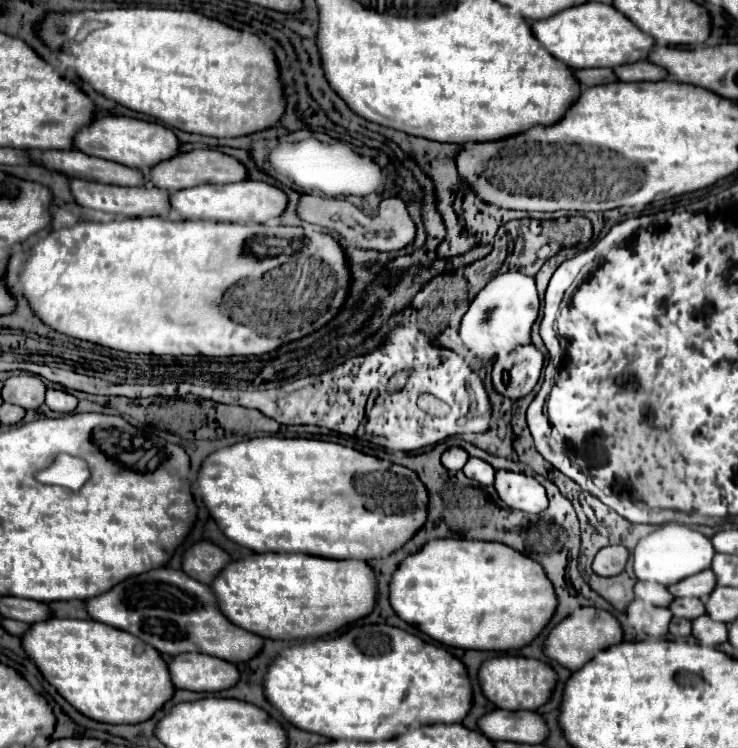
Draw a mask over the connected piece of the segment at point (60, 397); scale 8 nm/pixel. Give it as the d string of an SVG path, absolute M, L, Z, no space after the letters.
M48 390L46 392L46 406L54 412L60 412L60 414L68 414L68 412L74 412L78 400L76 396L64 392L64 390Z

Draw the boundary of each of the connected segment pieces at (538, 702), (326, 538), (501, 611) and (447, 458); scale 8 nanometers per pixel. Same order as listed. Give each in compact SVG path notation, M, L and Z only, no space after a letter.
M496 656L496 658L482 662L482 666L478 670L478 680L480 680L482 694L492 704L496 704L496 708L536 710L538 706L542 706L548 700L548 696L556 684L556 672L550 666L546 666L534 658Z
M276 435L256 436L236 442L232 446L220 448L216 452L212 452L204 462L202 468L198 472L198 490L200 496L204 500L204 506L208 508L208 512L212 514L212 518L216 520L216 524L220 526L220 530L224 532L226 538L230 538L232 542L246 546L254 552L302 552L302 554L312 554L312 556L322 556L322 558L356 558L356 560L370 560L370 558L380 558L380 556L388 556L392 550L400 548L404 542L408 542L412 538L412 532L416 532L416 528L420 528L420 524L424 524L424 516L426 516L426 508L418 506L414 512L410 514L384 514L384 512L370 512L362 506L360 494L354 490L352 478L356 472L374 472L374 470L384 470L388 468L388 462L382 462L378 458L366 456L362 452L356 452L354 448L346 448L342 444L323 441L320 439L310 438L285 438Z
M434 538L418 552L406 556L390 578L390 606L408 624L432 640L464 650L514 650L532 642L556 608L556 594L540 564L528 556L498 544L462 538Z
M448 448L444 454L442 454L442 464L446 470L462 470L464 464L468 462L468 452L462 450L462 448Z

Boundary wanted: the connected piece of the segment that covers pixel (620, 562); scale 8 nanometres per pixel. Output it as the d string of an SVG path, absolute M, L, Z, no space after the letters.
M606 546L594 556L592 570L598 576L616 576L624 570L626 560L628 560L628 550L624 546Z

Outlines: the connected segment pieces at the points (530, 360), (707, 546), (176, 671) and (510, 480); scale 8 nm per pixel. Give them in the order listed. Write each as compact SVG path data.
M534 344L516 346L512 352L496 358L492 368L494 388L512 400L518 400L536 386L542 366L544 354Z
M664 524L656 528L654 532L646 534L634 548L634 574L638 580L648 580L648 582L658 582L662 586L672 586L700 570L710 568L714 548L706 536L702 536L698 530L692 530L682 524Z
M178 654L170 658L166 666L174 688L194 692L220 692L234 686L238 680L238 670L234 664L208 654Z
M498 470L494 488L500 500L512 510L520 510L526 514L540 514L548 508L546 488L534 476L526 476L522 472L516 474L508 470Z

